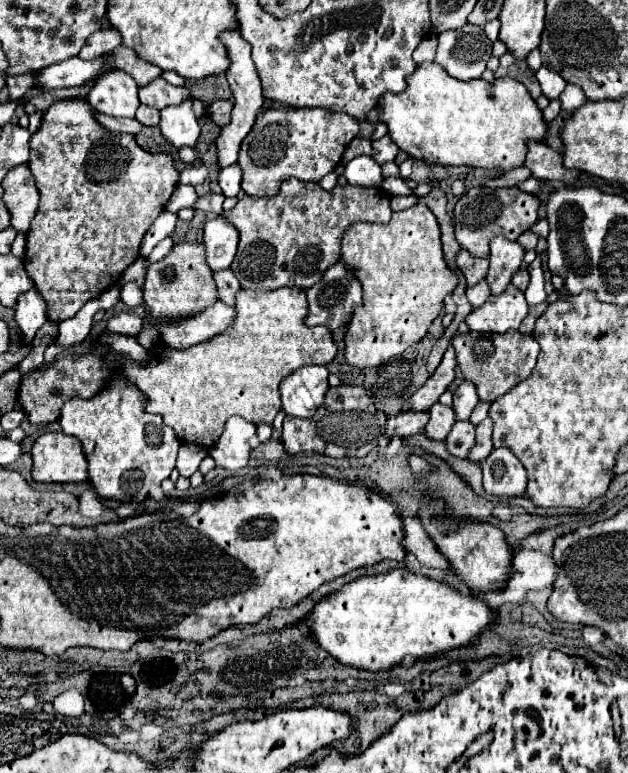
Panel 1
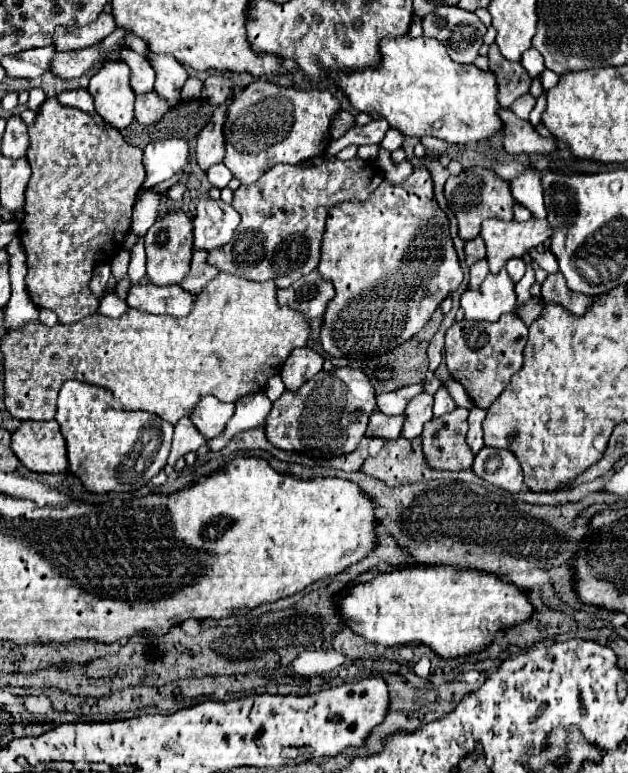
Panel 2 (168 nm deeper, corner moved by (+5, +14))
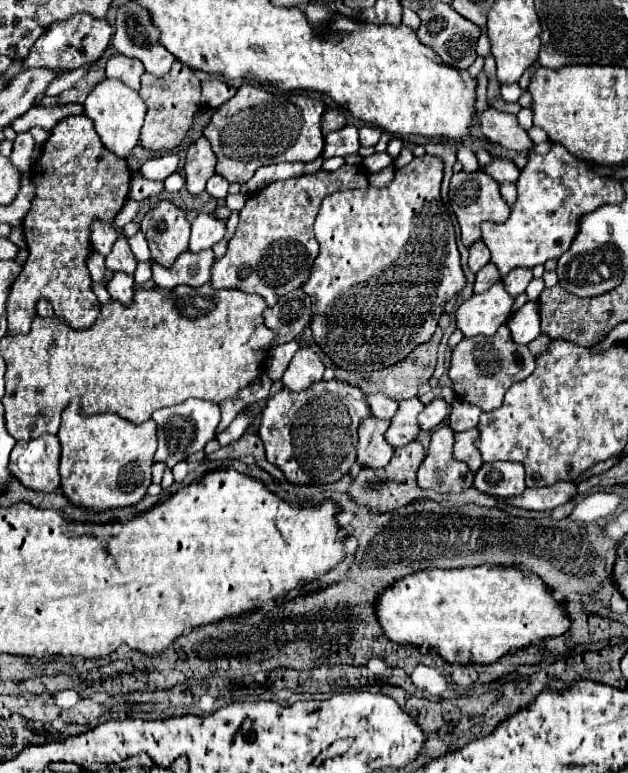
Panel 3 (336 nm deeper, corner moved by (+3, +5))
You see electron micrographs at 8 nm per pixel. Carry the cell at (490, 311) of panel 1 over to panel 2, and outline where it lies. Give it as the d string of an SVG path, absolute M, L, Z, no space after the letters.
M502 268L498 274L488 274L478 290L466 290L460 298L466 320L496 322L502 314L516 306L514 282Z

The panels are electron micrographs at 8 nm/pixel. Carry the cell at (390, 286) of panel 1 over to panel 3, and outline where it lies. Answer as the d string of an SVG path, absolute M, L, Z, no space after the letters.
M422 155L422 157L414 157L406 167L398 169L394 173L394 179L386 187L368 185L364 189L354 189L354 191L336 191L322 201L320 211L318 211L316 221L314 221L314 233L316 233L316 241L320 243L320 253L318 253L314 265L312 265L308 283L304 283L304 293L310 295L310 299L312 299L312 323L310 323L310 327L312 327L312 333L314 333L314 341L332 359L332 363L338 365L340 369L346 369L346 371L356 371L356 369L358 371L360 369L376 371L376 369L384 369L384 367L390 367L390 365L398 363L412 349L426 343L434 335L438 319L444 313L446 301L452 299L454 295L458 295L464 289L466 277L464 277L464 271L460 267L460 253L456 249L454 225L452 225L452 219L450 219L442 199L440 199L442 173L444 173L444 165L442 165L440 157Z

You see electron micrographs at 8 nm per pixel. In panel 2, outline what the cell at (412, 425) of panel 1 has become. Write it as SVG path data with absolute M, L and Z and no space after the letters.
M376 410L376 412L370 414L370 422L368 422L366 436L380 436L380 438L386 438L386 440L400 438L404 420L406 420L406 414L386 416L380 410Z

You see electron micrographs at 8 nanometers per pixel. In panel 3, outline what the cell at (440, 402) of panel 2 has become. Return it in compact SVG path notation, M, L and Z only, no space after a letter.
M436 397L436 399L432 399L432 401L424 407L424 411L418 415L420 429L422 429L422 431L432 431L432 429L438 427L448 415L450 415L450 405L448 405L442 397Z

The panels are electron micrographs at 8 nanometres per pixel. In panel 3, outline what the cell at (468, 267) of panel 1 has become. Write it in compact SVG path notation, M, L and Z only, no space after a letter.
M476 241L470 247L470 257L468 257L468 267L472 269L472 273L478 273L486 263L490 261L490 251L482 241Z

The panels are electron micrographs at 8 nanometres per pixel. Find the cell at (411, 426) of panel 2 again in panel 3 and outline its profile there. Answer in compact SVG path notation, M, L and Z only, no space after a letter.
M416 397L398 403L398 411L392 417L390 427L384 435L392 447L402 447L402 445L408 445L416 439L416 435L420 433L416 417L422 409L424 409L424 405Z

